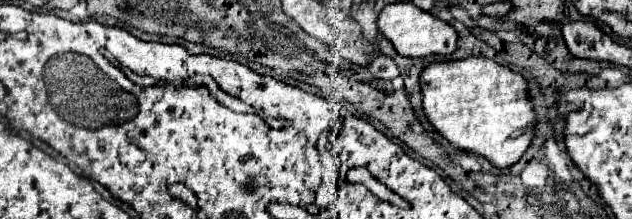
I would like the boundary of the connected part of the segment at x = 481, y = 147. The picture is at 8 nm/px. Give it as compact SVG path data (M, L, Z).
M466 57L460 61L430 63L420 73L420 91L422 91L422 109L430 125L452 147L480 155L488 159L494 167L504 169L516 163L532 141L534 111L532 111L532 103L526 97L526 81L522 75L510 71L508 67L502 67L484 57Z

